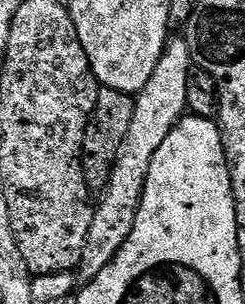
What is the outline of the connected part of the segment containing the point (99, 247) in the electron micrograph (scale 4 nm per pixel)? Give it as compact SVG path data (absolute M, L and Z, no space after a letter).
M170 38L159 57L159 65L155 65L155 73L151 73L151 81L147 81L147 85L143 85L143 89L136 92L131 129L127 129L127 137L119 149L119 157L113 166L109 183L96 204L91 233L87 233L87 245L83 249L79 268L82 280L95 278L119 253L119 249L123 249L127 237L131 237L151 161L155 153L159 153L159 145L167 141L171 129L175 129L177 122L186 114L187 77L194 67L191 49L185 38Z

